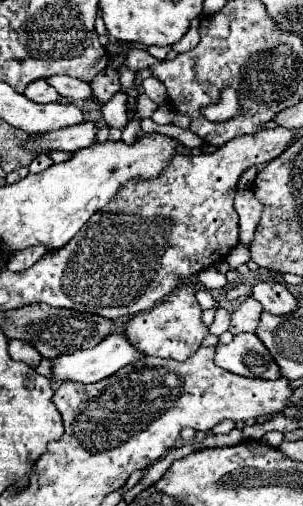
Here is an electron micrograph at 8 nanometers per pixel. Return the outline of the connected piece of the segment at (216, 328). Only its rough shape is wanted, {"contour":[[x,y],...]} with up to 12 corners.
{"contour":[[217,308],[209,332],[219,336],[229,328],[229,312]]}

